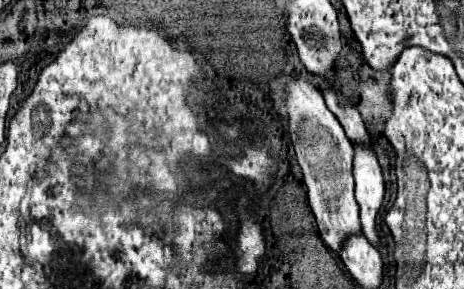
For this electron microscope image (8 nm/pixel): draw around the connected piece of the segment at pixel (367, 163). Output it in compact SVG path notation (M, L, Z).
M354 146L354 182L356 182L356 202L360 206L360 222L364 236L378 246L376 234L376 214L384 200L384 178L376 154L370 146Z

